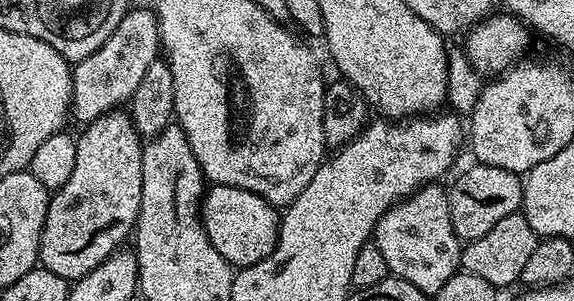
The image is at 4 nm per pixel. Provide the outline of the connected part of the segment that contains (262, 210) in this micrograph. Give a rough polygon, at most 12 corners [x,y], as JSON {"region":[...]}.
{"region":[[211,186],[200,214],[231,268],[264,261],[279,212],[248,189]]}

